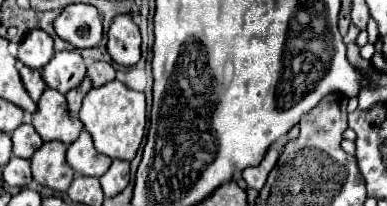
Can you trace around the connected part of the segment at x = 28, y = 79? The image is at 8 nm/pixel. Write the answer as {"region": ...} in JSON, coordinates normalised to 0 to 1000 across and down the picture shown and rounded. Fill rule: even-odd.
{"region":[[[59,320],[59,330],[54,330],[54,388],[59,388],[59,408],[65,408],[70,447],[80,456],[80,476],[96,495],[96,485],[106,476],[111,437],[121,427],[121,408],[116,408],[116,398],[111,398],[111,379],[106,379],[106,350],[101,350],[101,340],[80,340],[80,330]]]}

